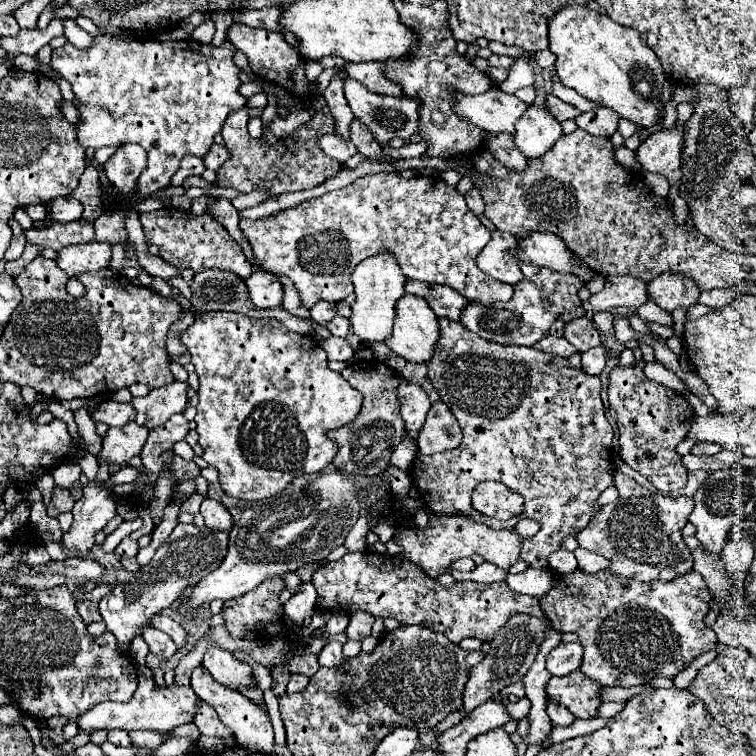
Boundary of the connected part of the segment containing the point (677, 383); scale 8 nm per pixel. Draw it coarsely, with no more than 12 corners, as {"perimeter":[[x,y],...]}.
{"perimeter":[[658,360],[644,368],[650,380],[688,394],[688,386]]}

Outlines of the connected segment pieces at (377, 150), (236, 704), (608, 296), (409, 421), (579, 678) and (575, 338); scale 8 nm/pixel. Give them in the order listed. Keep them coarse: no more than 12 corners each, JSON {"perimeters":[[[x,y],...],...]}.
{"perimeters":[[[354,118],[352,142],[366,158],[382,158],[382,146]],[[204,666],[190,686],[242,748],[274,750],[268,712],[218,684]],[[606,276],[602,292],[582,302],[588,316],[600,310],[638,310],[646,280]],[[408,378],[400,382],[398,402],[406,430],[416,438],[430,398]],[[580,670],[546,684],[576,718],[596,716],[598,690]],[[590,318],[564,326],[564,338],[580,352],[600,346],[600,332]]]}

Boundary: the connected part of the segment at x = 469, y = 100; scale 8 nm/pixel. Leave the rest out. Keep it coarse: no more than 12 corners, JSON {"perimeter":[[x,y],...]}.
{"perimeter":[[498,86],[478,96],[458,94],[464,120],[514,136],[528,104]]}

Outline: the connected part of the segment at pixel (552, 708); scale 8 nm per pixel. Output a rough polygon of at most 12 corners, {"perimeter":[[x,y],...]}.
{"perimeter":[[548,700],[548,716],[554,726],[568,726],[574,716]]}

